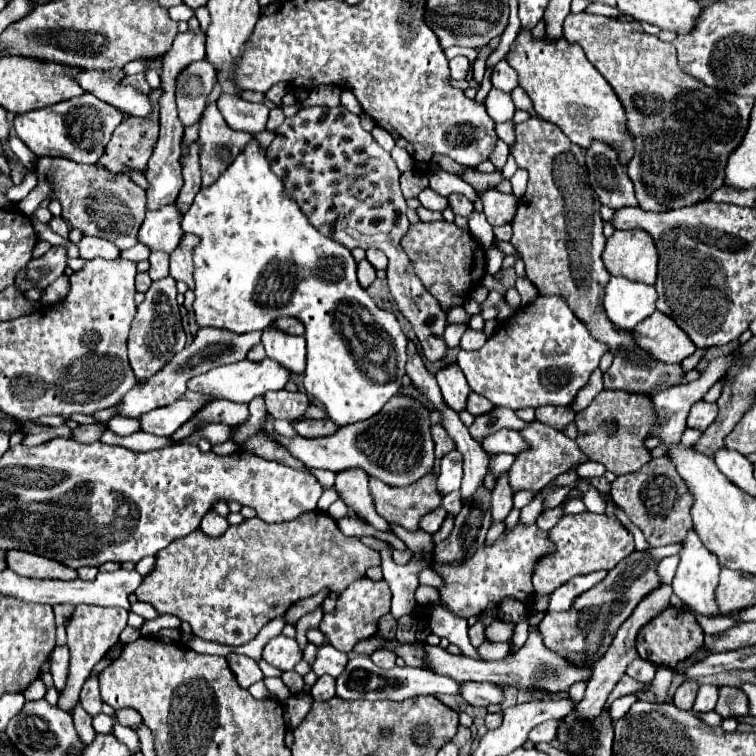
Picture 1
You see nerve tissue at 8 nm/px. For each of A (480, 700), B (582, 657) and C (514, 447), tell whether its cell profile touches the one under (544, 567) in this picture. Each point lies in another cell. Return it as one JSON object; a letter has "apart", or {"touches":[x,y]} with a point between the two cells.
{"A":"apart","B":{"touches":[622,559]},"C":"apart"}

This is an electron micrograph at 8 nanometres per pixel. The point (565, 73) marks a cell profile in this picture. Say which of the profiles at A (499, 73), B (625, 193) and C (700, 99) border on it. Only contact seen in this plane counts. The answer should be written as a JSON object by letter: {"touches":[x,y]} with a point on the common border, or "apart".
{"A":{"touches":[514,70]},"B":{"touches":[612,148]},"C":{"touches":[612,90]}}

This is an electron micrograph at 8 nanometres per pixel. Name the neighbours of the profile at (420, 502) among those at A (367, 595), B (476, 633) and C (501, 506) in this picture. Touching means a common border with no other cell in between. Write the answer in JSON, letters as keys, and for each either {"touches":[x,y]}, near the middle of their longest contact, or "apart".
{"A":"apart","B":"apart","C":"apart"}

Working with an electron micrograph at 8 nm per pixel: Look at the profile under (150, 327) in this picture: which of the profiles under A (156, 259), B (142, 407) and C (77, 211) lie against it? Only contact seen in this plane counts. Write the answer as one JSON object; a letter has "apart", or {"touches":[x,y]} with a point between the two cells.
{"A":{"touches":[161,278]},"B":{"touches":[167,362]},"C":"apart"}

